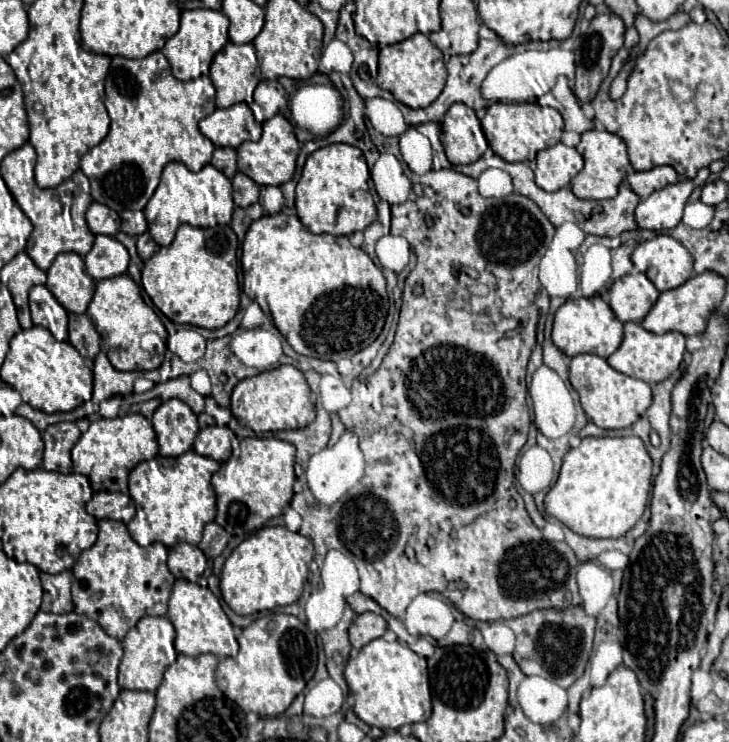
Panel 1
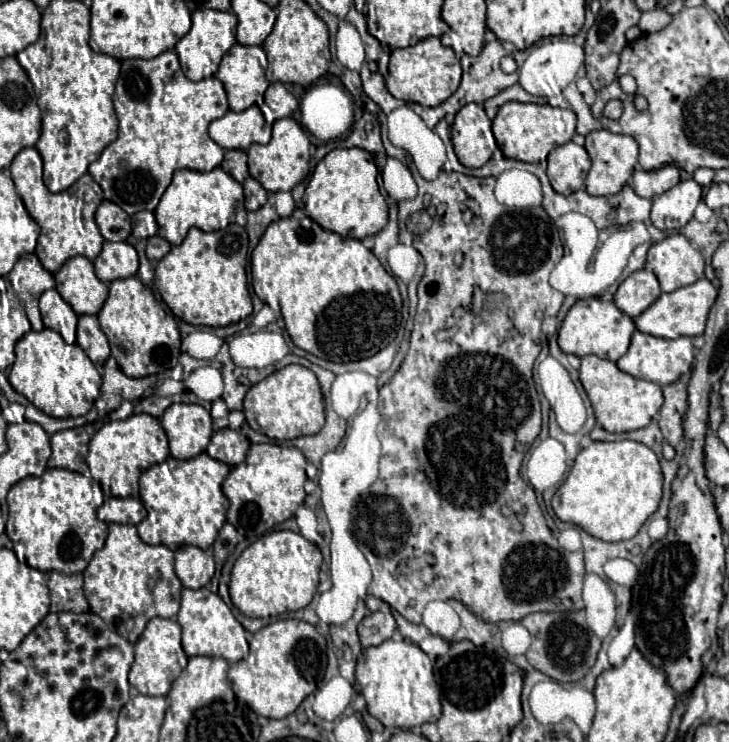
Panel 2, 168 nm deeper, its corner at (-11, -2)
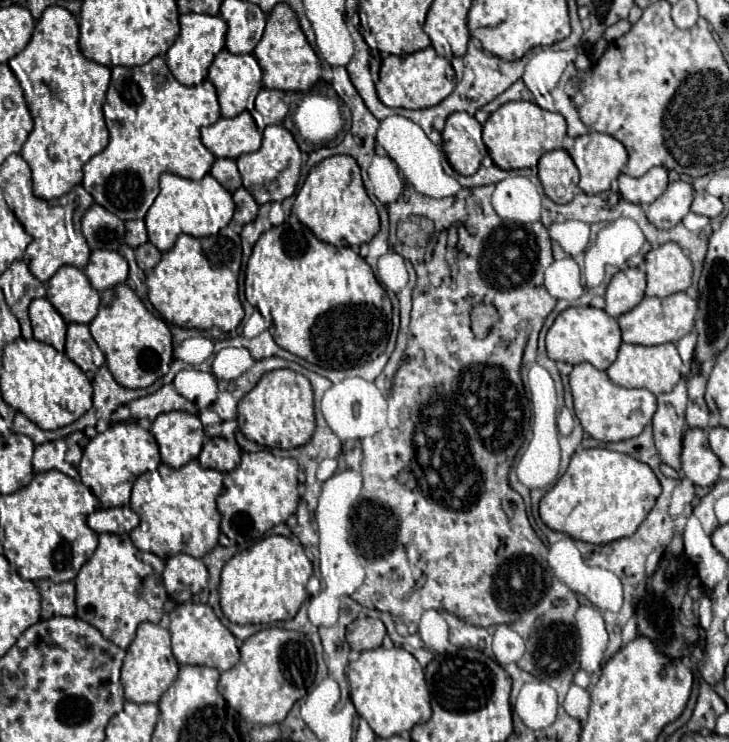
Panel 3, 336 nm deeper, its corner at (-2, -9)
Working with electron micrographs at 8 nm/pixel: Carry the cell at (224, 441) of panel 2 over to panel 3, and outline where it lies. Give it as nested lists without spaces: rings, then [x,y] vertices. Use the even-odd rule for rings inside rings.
[[[210,438],[200,456],[198,462],[202,468],[212,468],[218,472],[230,472],[238,466],[242,450],[236,444],[230,444],[226,438]]]

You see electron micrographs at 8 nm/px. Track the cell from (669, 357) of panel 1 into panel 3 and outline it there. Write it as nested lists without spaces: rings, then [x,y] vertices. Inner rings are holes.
[[[622,344],[618,358],[606,370],[608,378],[624,388],[646,388],[652,394],[670,392],[680,380],[682,360],[676,352],[674,344],[660,344],[660,346],[638,346],[638,344]]]

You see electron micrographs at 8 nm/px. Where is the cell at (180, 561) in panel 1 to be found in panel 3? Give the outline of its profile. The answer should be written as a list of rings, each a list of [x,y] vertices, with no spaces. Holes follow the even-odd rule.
[[[176,554],[168,558],[162,580],[168,596],[176,602],[188,602],[208,584],[208,569],[200,558],[190,554]]]

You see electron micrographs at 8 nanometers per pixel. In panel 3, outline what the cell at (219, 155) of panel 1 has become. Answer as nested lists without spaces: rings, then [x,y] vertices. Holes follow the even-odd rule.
[[[218,158],[218,160],[212,164],[210,174],[212,174],[228,192],[234,192],[234,190],[238,190],[238,188],[242,186],[238,168],[236,168],[236,160],[232,160],[232,158]]]

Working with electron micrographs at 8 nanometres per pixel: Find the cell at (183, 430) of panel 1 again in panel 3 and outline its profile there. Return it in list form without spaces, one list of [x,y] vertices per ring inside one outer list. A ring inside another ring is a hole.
[[[172,410],[158,414],[150,426],[154,434],[162,462],[178,468],[186,462],[198,458],[204,444],[204,426],[198,416],[182,410]]]

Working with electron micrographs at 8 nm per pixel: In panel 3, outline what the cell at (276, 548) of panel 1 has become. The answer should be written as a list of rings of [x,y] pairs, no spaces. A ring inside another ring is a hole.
[[[268,536],[252,548],[232,556],[220,578],[220,606],[224,616],[236,624],[270,624],[292,620],[308,598],[306,584],[312,576],[312,562],[306,558],[300,542],[286,536]]]

